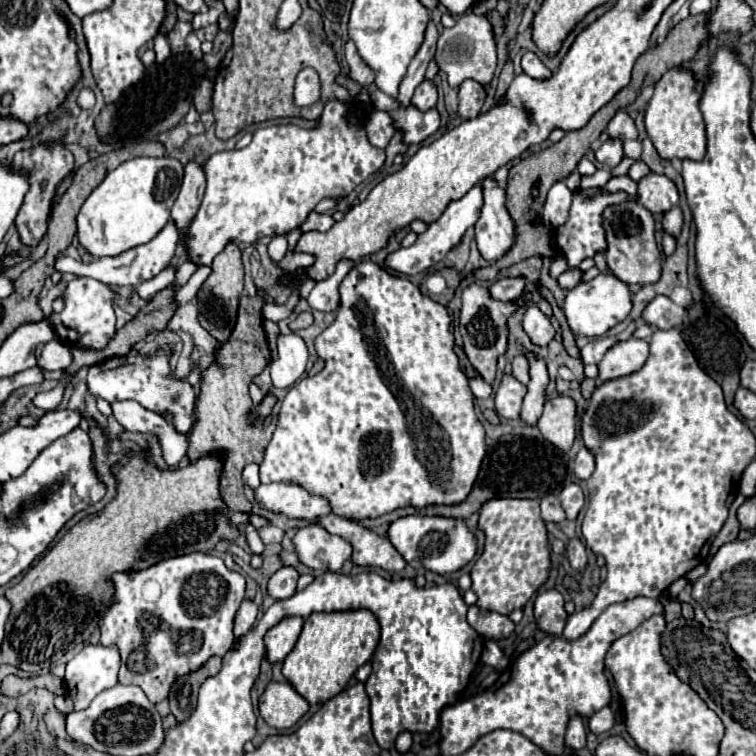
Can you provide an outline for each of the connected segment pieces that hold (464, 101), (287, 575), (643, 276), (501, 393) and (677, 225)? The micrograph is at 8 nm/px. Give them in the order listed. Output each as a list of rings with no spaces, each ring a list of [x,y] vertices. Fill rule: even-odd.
[[[463,81],[459,87],[459,117],[475,119],[485,101],[485,87],[477,81]]]
[[[281,567],[269,579],[267,591],[273,599],[287,599],[297,591],[297,579],[299,579],[299,573],[293,567]]]
[[[629,201],[615,207],[609,207],[605,211],[605,231],[607,231],[607,265],[619,277],[623,283],[655,283],[661,277],[661,253],[655,243],[655,221],[653,215],[639,203]]]
[[[503,373],[501,385],[495,393],[495,411],[501,417],[507,419],[519,419],[519,411],[521,411],[521,403],[523,397],[527,393],[527,387],[519,381],[515,381],[513,375]]]
[[[675,207],[675,209],[669,209],[663,217],[663,229],[667,233],[671,233],[673,237],[679,237],[681,233],[681,227],[683,227],[683,215],[681,215],[681,209]]]

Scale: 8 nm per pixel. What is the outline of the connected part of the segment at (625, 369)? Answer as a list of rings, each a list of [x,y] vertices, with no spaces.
[[[631,337],[627,341],[619,341],[601,359],[599,377],[603,381],[609,381],[615,377],[639,371],[643,367],[643,363],[647,361],[647,355],[649,355],[647,341],[635,339],[635,337]]]

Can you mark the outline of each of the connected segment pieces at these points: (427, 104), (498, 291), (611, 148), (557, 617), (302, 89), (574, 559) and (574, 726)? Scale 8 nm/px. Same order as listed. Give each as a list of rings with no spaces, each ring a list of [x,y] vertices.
[[[425,79],[425,81],[415,89],[411,103],[413,103],[417,109],[421,109],[421,111],[427,111],[427,109],[435,107],[435,103],[437,103],[437,87],[435,87],[435,83],[429,81],[429,79]]]
[[[505,277],[501,281],[495,281],[489,287],[489,293],[491,293],[491,299],[495,301],[513,301],[521,295],[523,285],[525,285],[523,277]]]
[[[607,139],[597,151],[595,157],[599,163],[615,167],[623,159],[623,143],[619,139]]]
[[[547,589],[535,599],[535,619],[537,625],[551,635],[561,635],[567,613],[563,609],[563,595],[555,589]]]
[[[303,69],[297,75],[297,83],[295,83],[295,93],[303,93],[307,97],[319,97],[321,85],[319,85],[319,75],[313,69]]]
[[[579,537],[569,539],[569,543],[567,543],[567,559],[569,559],[573,569],[577,569],[577,571],[585,569],[587,555],[585,555],[585,545],[579,541]]]
[[[579,715],[571,717],[571,723],[569,723],[567,735],[565,735],[565,745],[573,751],[579,751],[585,747],[585,725]]]

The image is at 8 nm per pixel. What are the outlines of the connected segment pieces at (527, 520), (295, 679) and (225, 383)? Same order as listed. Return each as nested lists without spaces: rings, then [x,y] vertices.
[[[493,499],[487,501],[479,511],[479,527],[485,531],[485,547],[481,555],[475,559],[471,569],[473,591],[477,593],[477,605],[487,611],[497,611],[501,615],[509,615],[513,609],[521,609],[531,595],[547,581],[549,575],[549,541],[547,529],[541,519],[541,509],[537,499]]]
[[[351,609],[351,611],[331,611],[331,613],[311,613],[307,621],[303,623],[303,631],[299,635],[299,641],[295,649],[285,657],[283,661],[283,675],[287,681],[295,687],[299,695],[303,695],[309,703],[325,703],[331,697],[339,695],[347,681],[355,675],[355,671],[363,665],[369,663],[375,647],[379,643],[379,621],[369,609]]]
[[[257,293],[255,297],[241,297],[239,303],[239,319],[227,343],[217,351],[217,363],[211,365],[203,373],[201,395],[197,405],[197,423],[193,433],[189,435],[189,461],[197,461],[199,457],[207,457],[211,453],[219,453],[223,459],[223,471],[219,479],[221,501],[229,507],[229,511],[251,511],[251,503],[243,495],[243,479],[241,471],[247,463],[261,463],[265,447],[269,444],[276,429],[278,417],[263,431],[257,425],[253,411],[253,403],[249,397],[249,383],[253,375],[259,375],[271,361],[271,351],[267,345],[267,335],[263,329],[263,297]]]

